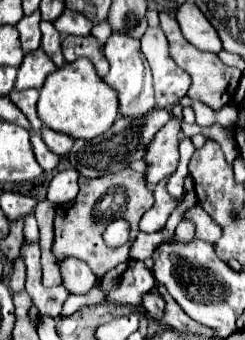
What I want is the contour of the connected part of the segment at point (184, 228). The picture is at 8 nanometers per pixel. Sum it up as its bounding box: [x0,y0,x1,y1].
[176,221,194,243]

